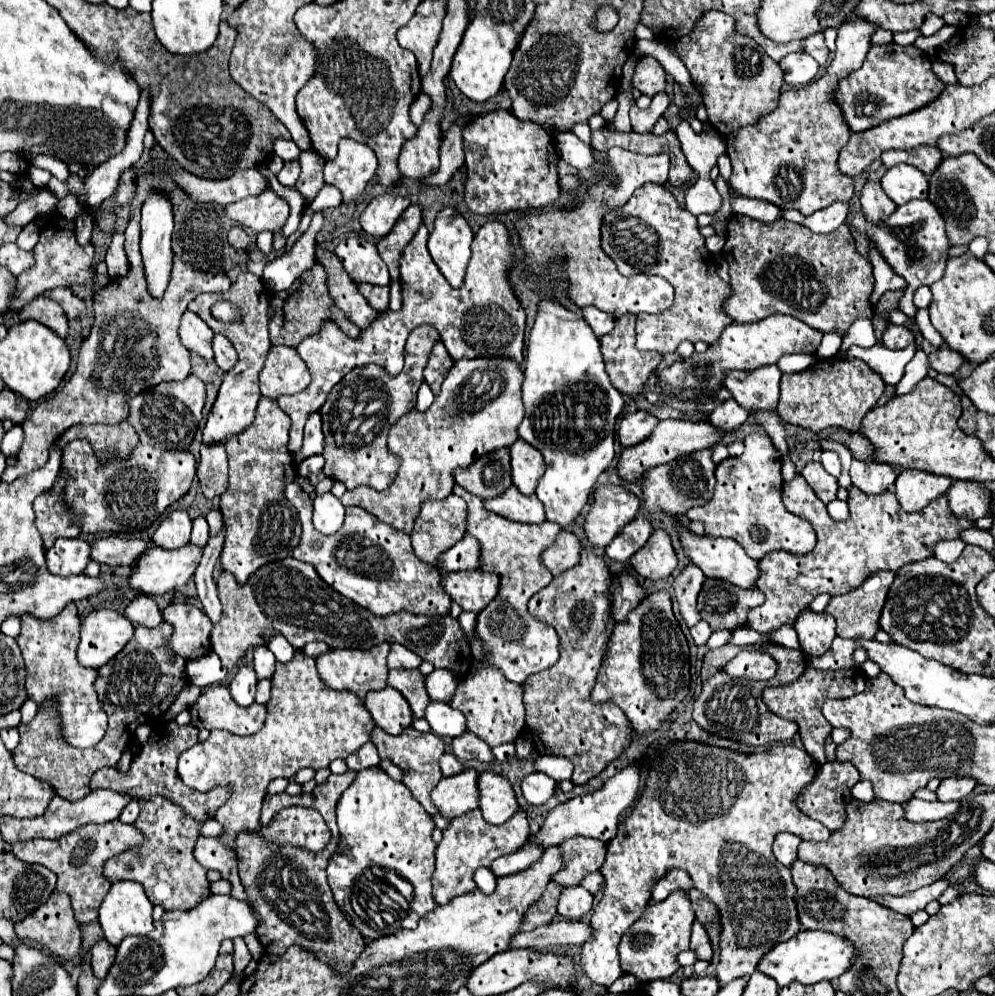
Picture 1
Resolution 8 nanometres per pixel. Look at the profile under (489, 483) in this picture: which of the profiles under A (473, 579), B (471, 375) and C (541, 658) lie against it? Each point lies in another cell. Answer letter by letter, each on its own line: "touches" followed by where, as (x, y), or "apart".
A: apart
B: touches (474, 462)
C: touches (469, 492)

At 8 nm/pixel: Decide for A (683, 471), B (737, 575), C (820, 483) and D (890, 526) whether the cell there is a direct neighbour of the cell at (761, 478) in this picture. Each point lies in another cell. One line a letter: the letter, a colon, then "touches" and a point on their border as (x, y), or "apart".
A: touches (712, 495)
B: touches (736, 542)
C: apart
D: touches (798, 516)

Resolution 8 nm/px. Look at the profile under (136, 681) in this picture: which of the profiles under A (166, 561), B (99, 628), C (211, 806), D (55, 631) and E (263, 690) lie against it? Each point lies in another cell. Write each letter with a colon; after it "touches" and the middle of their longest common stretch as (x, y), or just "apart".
A: apart
B: touches (120, 651)
C: touches (95, 772)
D: touches (61, 717)
E: apart

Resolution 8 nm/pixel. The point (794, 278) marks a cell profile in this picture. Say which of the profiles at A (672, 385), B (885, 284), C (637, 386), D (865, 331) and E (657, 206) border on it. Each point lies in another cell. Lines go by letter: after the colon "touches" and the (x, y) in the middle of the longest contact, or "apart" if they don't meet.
A: touches (783, 314)
B: touches (873, 284)
C: apart
D: touches (853, 322)
E: touches (724, 303)

